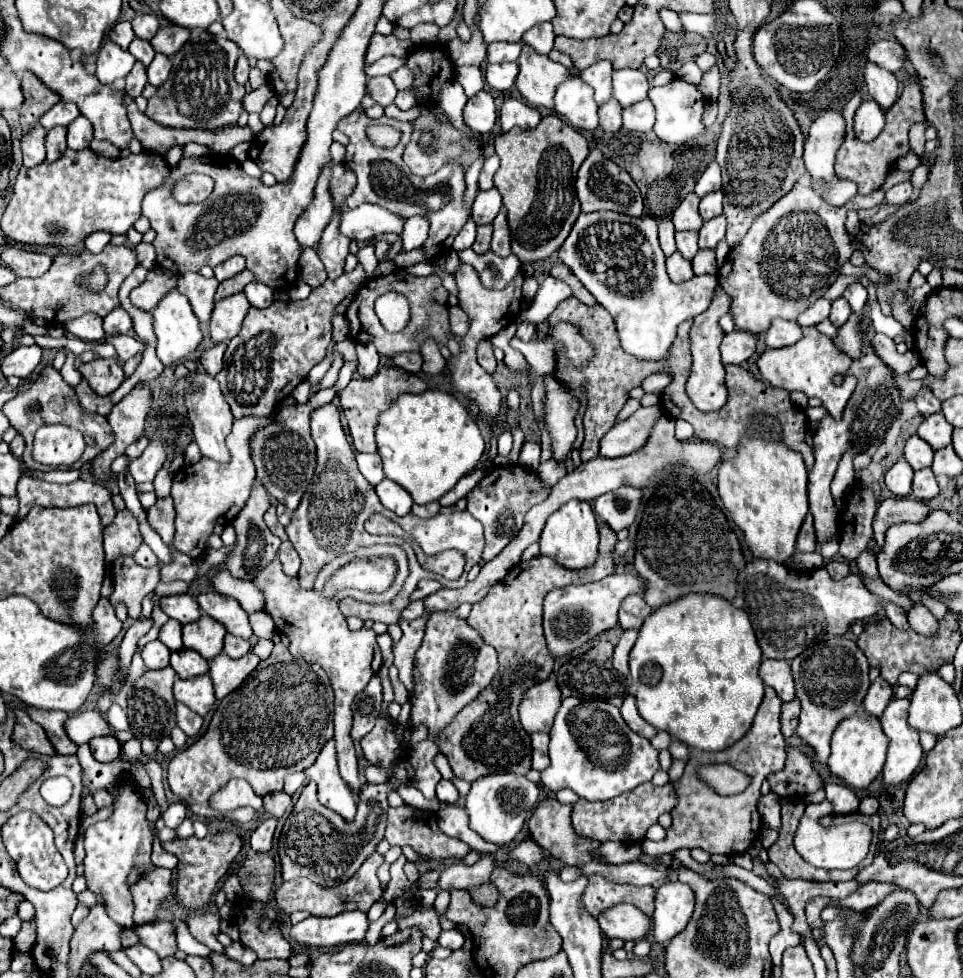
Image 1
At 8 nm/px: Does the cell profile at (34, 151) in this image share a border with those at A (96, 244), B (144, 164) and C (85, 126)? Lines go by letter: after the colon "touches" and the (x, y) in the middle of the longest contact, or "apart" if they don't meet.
A: apart
B: touches (34, 166)
C: apart

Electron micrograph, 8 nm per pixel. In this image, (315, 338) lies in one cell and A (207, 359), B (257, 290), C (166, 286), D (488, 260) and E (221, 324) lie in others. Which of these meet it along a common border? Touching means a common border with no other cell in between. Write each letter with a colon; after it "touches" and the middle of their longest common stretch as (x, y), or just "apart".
A: touches (222, 360)
B: touches (263, 307)
C: apart
D: apart
E: touches (240, 326)

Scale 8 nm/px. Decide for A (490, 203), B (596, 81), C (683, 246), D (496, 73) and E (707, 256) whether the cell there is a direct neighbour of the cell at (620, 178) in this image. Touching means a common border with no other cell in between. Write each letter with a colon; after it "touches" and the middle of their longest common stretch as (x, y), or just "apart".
A: apart
B: apart
C: apart
D: apart
E: apart

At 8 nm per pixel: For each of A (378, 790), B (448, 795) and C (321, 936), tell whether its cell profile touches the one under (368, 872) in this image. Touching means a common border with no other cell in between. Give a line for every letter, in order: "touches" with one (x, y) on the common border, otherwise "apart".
A: touches (336, 884)
B: apart
C: touches (338, 914)

